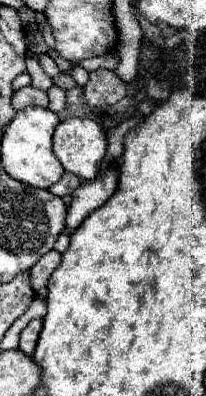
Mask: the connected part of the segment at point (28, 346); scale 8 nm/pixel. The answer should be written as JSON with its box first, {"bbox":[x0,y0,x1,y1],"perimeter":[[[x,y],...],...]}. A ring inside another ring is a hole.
{"bbox":[20,319,42,355],"perimeter":[[[32,319],[24,331],[20,333],[20,351],[26,353],[26,355],[32,355],[34,349],[36,349],[36,341],[38,341],[38,335],[40,335],[40,329],[42,329],[42,319]]]}

